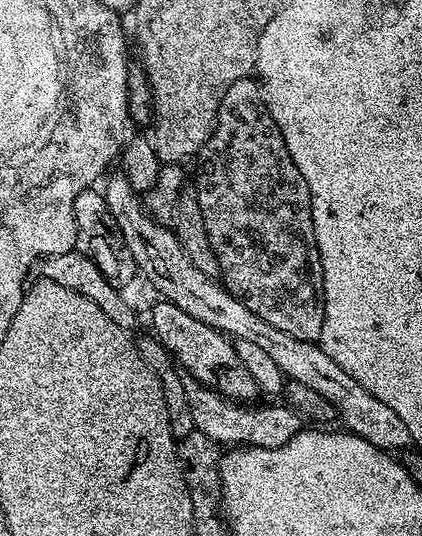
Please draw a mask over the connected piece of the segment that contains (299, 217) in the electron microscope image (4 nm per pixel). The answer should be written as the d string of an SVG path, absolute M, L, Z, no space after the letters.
M252 75L244 76L242 80L230 86L227 94L223 94L213 132L207 138L205 145L201 147L195 163L198 164L197 181L195 181L197 201L203 210L209 241L219 258L220 279L225 287L229 289L229 293L232 296L239 297L247 306L247 310L251 310L251 314L259 314L259 318L263 318L263 322L271 322L271 326L276 326L278 330L283 330L287 334L295 334L295 338L303 338L314 342L320 341L321 331L323 330L323 314L325 313L325 291L323 290L323 266L315 242L311 190L307 190L307 182L303 178L303 174L299 174L299 170L283 142L283 134L271 118L266 97L263 95L262 85Z

